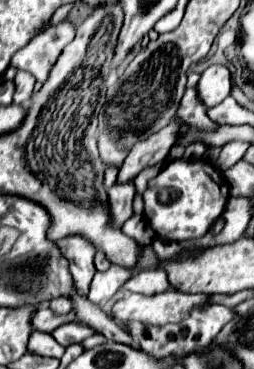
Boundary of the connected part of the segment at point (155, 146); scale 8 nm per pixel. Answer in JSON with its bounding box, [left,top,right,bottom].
[117,121,183,183]

